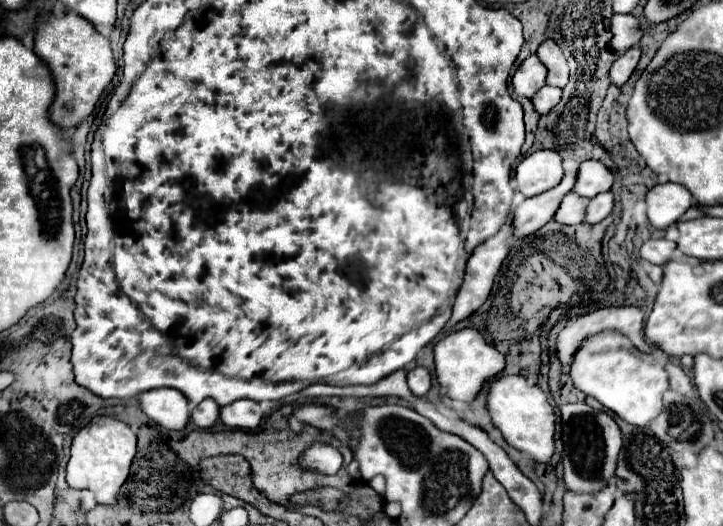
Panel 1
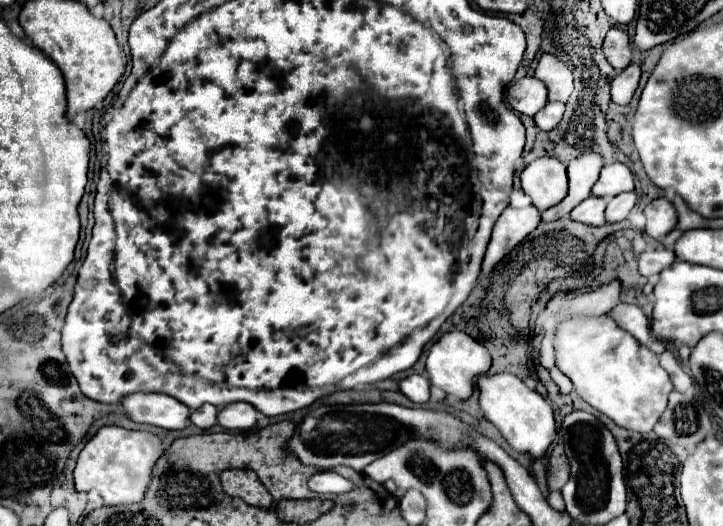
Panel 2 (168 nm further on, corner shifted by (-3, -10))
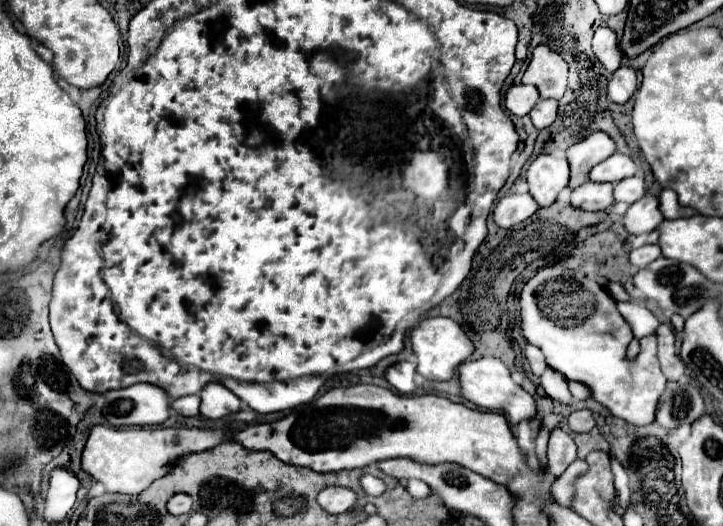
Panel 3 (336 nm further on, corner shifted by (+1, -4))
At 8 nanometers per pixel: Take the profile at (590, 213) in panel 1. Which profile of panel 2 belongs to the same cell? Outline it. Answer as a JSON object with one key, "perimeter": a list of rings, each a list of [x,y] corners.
{"perimeter":[[[628,191],[628,193],[620,193],[616,197],[610,199],[608,207],[606,207],[606,221],[608,223],[616,223],[628,217],[628,213],[632,211],[632,207],[638,201],[638,193],[636,191]]]}

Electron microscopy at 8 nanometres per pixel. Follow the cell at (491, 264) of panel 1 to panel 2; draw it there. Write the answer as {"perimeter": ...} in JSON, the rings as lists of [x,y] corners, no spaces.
{"perimeter":[[[534,205],[526,209],[506,207],[494,225],[480,277],[486,277],[498,261],[502,261],[530,231],[538,227],[538,223],[540,223],[540,211]]]}

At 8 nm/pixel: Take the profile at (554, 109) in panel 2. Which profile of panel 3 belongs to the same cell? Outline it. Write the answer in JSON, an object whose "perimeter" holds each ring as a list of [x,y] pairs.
{"perimeter":[[[542,99],[530,111],[530,119],[532,119],[532,123],[534,123],[536,129],[544,129],[544,127],[552,125],[552,121],[556,119],[556,111],[558,111],[558,101]]]}

